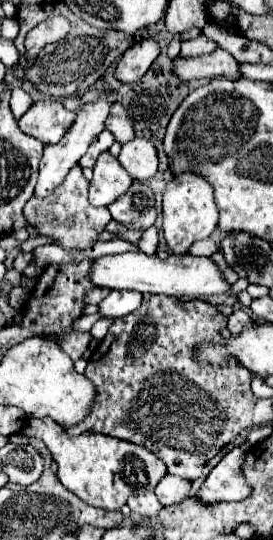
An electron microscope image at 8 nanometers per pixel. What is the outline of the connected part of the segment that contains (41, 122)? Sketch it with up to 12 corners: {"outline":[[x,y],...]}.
{"outline":[[39,100],[19,118],[23,132],[55,144],[75,122],[57,100]]}

